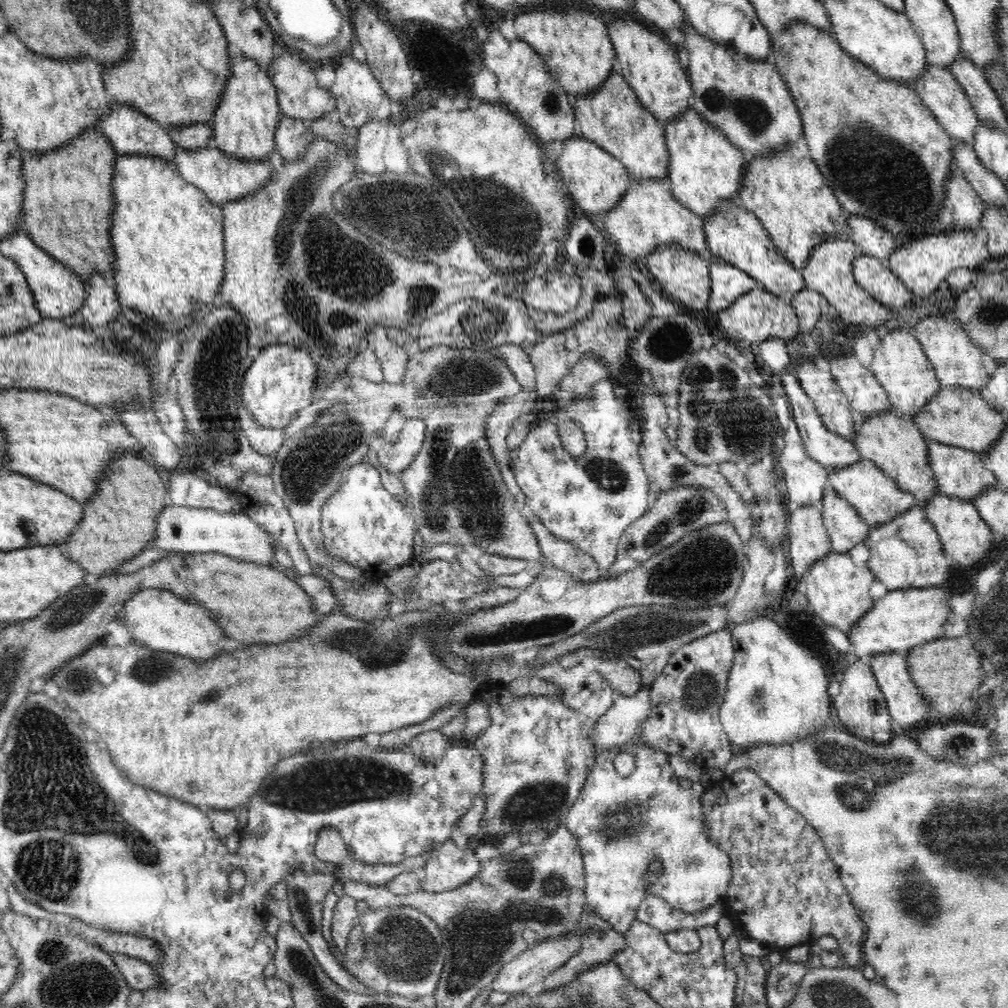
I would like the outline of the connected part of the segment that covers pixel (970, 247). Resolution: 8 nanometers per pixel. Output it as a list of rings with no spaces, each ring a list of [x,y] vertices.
[[[981,228],[978,230],[948,230],[948,233],[938,235],[926,234],[911,237],[911,240],[898,251],[895,251],[887,260],[886,264],[891,272],[907,286],[915,299],[922,302],[928,300],[938,290],[938,286],[946,281],[947,276],[953,270],[965,268],[978,270],[985,261],[992,258],[987,248],[987,235]]]

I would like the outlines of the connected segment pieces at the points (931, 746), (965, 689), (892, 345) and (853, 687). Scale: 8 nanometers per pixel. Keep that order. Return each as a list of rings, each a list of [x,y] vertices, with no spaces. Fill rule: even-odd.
[[[932,726],[918,730],[912,738],[935,760],[950,760],[959,766],[972,765],[980,760],[997,757],[993,750],[990,728],[976,726]]]
[[[970,635],[954,638],[939,638],[926,644],[918,644],[906,654],[906,663],[910,675],[920,689],[920,693],[928,699],[930,712],[952,716],[971,704],[971,694],[982,686],[985,672],[981,662],[981,654],[976,649],[976,642]]]
[[[886,330],[881,331],[880,343],[878,348],[874,349],[868,368],[878,383],[886,389],[892,408],[902,416],[916,416],[942,387],[920,341],[910,336],[908,330],[894,330],[890,334]]]
[[[858,670],[858,674],[848,672],[846,682],[840,682],[840,693],[831,698],[832,707],[841,720],[840,727],[847,733],[863,740],[877,739],[879,734],[892,732],[892,718],[884,693],[876,681],[876,700],[850,700],[848,696],[860,692],[860,674],[864,672],[864,692],[868,690],[870,676],[866,670]]]

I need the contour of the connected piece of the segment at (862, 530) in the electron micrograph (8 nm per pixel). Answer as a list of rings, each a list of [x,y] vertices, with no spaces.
[[[830,484],[824,488],[821,516],[834,552],[846,554],[856,544],[868,540],[868,526],[857,510],[834,490]]]

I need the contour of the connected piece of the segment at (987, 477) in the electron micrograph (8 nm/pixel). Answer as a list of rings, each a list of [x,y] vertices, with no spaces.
[[[930,440],[926,442],[926,447],[928,447],[930,467],[936,475],[938,492],[970,501],[972,498],[976,498],[982,490],[986,490],[990,486],[998,486],[996,475],[984,466],[981,453]]]

